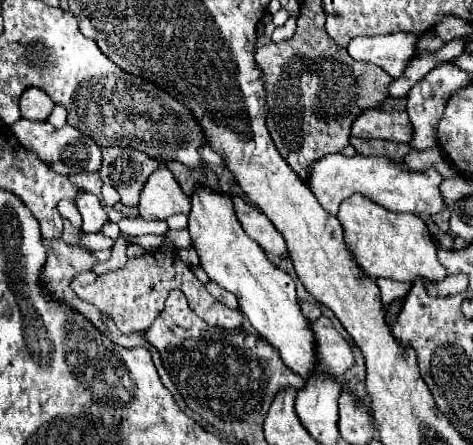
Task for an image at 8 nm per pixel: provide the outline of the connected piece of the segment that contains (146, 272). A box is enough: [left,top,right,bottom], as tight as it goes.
[72,250,242,334]

